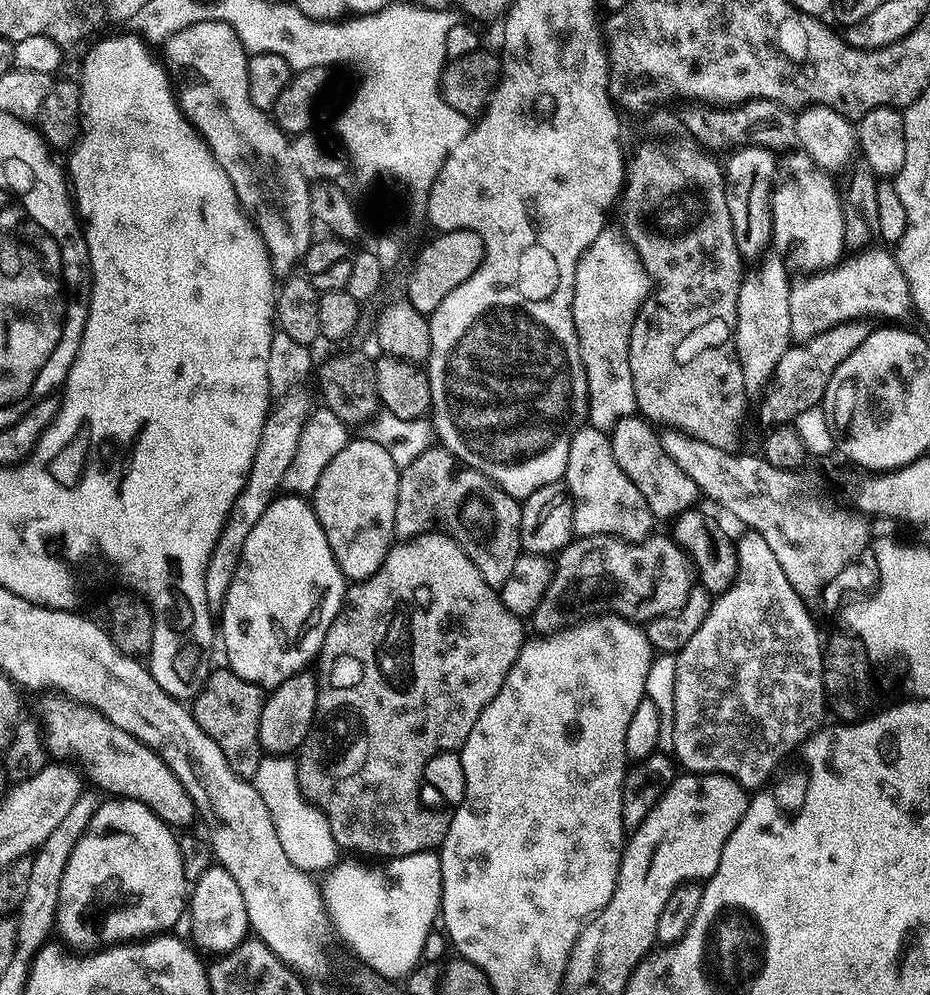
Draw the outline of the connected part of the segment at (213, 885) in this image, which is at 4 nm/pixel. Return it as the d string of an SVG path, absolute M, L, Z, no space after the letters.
M219 866L208 868L191 885L190 899L186 904L186 920L192 923L191 943L204 954L232 952L250 932L242 890L238 890L238 882L234 882L231 874Z

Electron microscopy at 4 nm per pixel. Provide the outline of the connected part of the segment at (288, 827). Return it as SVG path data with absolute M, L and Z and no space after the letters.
M265 755L250 779L258 794L262 794L262 802L266 802L270 818L274 818L274 830L278 830L278 842L282 842L286 858L290 858L290 862L298 866L298 870L320 874L337 863L338 849L334 834L330 830L330 822L326 822L324 815L302 794L298 786L295 759Z

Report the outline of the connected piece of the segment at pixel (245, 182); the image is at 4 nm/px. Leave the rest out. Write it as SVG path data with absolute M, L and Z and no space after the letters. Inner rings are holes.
M201 18L197 24L185 23L180 27L164 41L162 51L163 63L174 81L180 111L207 142L214 158L218 158L240 199L241 208L249 212L252 192L262 192L250 190L250 164L256 156L266 156L270 150L274 152L278 130L270 126L273 117L257 106L252 97L248 49L226 22Z

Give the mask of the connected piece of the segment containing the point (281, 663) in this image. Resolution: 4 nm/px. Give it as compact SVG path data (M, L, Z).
M300 494L277 495L262 518L254 522L254 530L246 534L246 546L242 546L230 590L226 590L224 609L218 614L218 636L224 639L227 668L262 690L277 688L286 678L305 671L308 663L319 657L326 630L344 604L345 591L346 577L336 564L311 503Z

